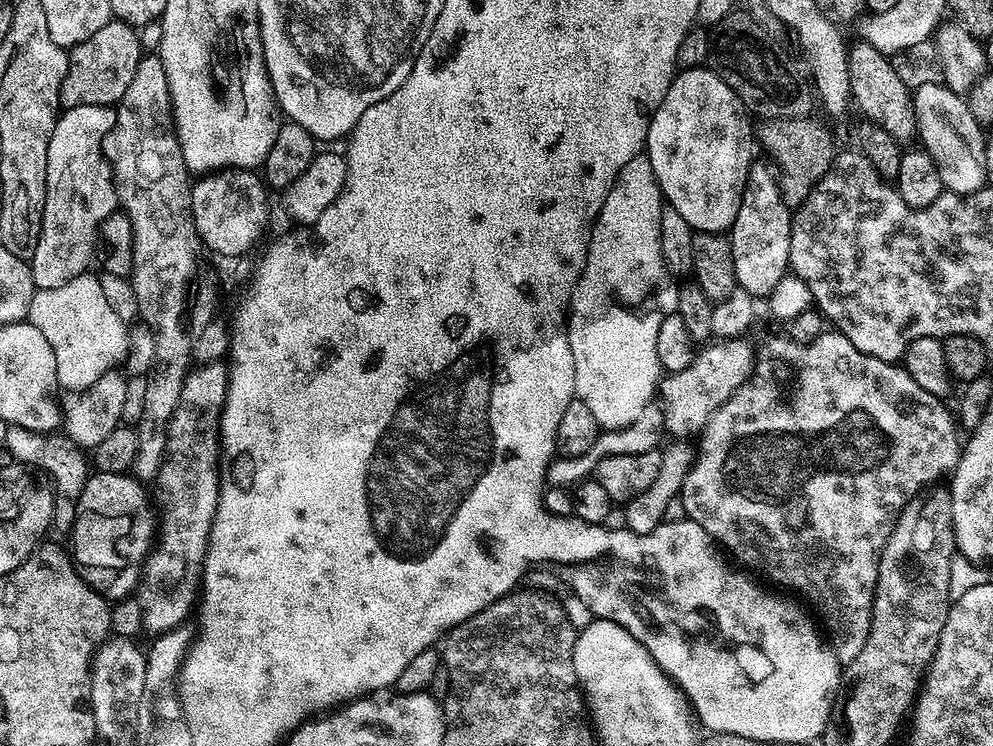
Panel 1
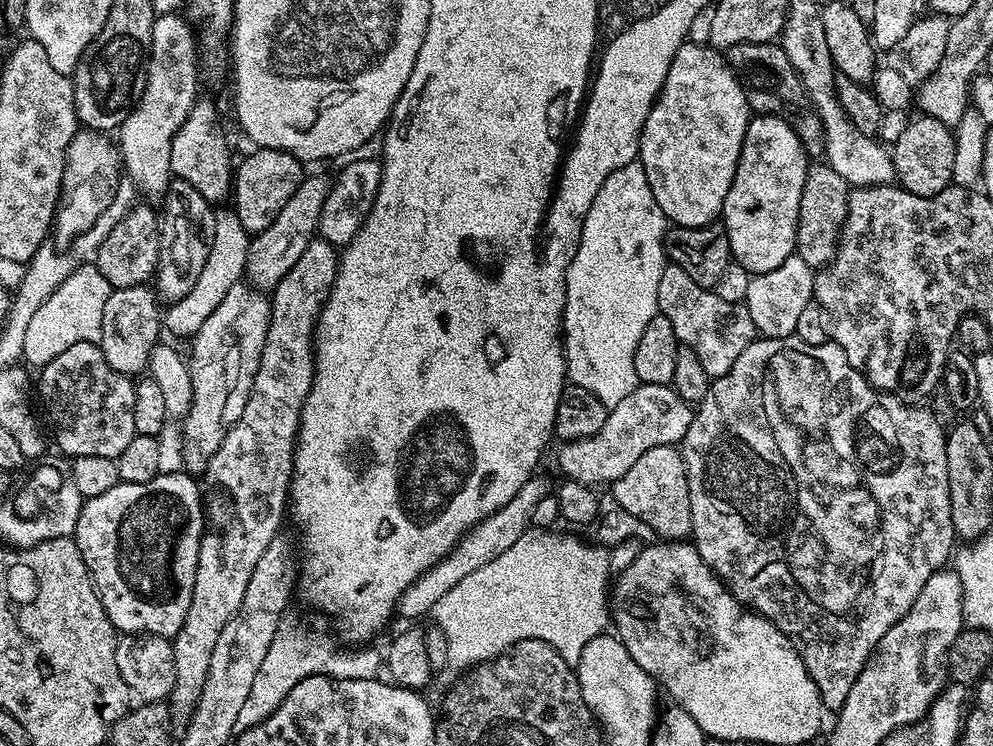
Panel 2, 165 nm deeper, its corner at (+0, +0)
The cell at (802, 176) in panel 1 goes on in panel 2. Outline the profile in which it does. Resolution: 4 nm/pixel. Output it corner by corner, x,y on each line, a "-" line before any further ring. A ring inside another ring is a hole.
816,162
806,174
806,186
802,190
802,202
798,206
798,226
796,227
795,255
819,270
836,257
836,245
840,243
840,231
848,209
850,186
838,170
826,162

